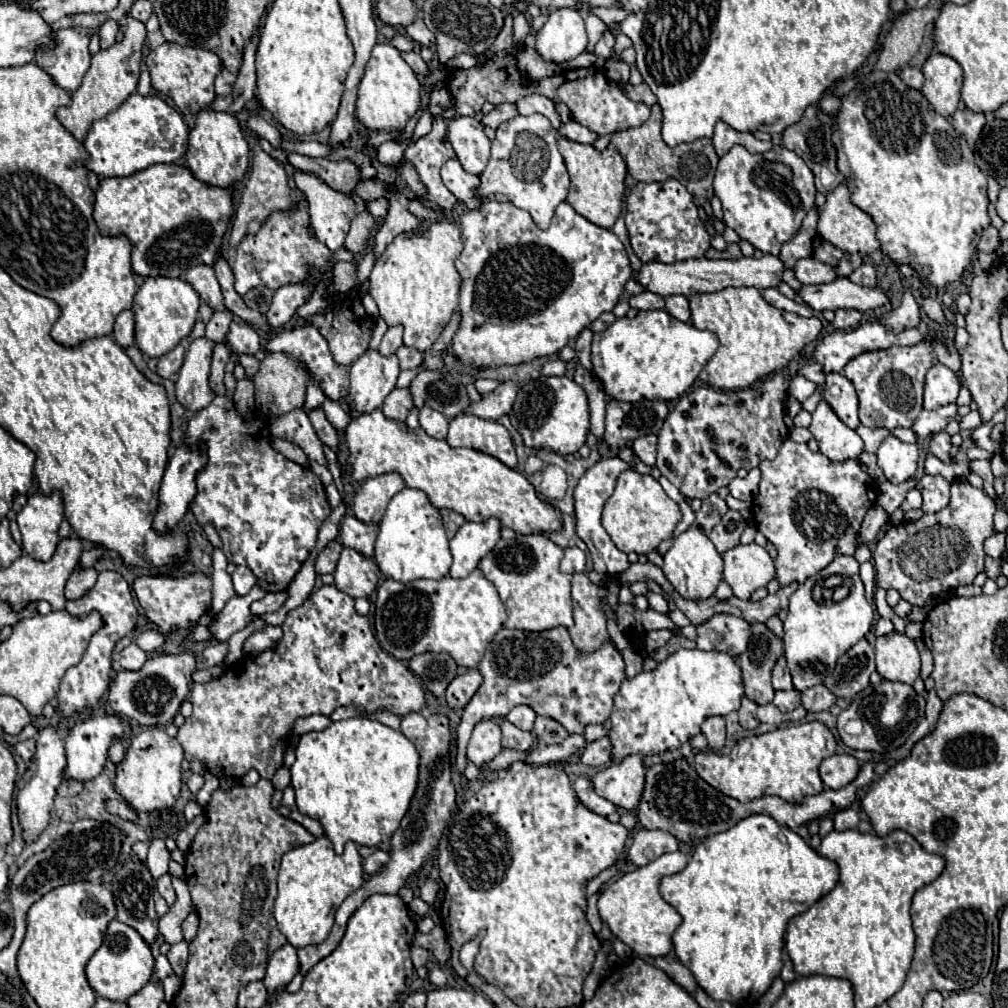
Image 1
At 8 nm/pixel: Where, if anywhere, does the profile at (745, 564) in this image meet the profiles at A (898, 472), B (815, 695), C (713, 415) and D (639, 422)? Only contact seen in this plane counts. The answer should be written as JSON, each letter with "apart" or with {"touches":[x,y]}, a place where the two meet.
{"A":"apart","B":"apart","C":"apart","D":"apart"}

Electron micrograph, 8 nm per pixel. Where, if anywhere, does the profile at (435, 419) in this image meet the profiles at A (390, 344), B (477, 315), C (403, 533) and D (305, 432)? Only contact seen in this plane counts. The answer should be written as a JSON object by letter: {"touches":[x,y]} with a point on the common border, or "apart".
{"A":"apart","B":"apart","C":"apart","D":"apart"}

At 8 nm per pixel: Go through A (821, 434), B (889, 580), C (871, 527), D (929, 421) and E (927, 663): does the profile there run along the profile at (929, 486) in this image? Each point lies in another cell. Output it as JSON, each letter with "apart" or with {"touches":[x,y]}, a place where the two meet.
{"A":"apart","B":{"touches":[943,507]},"C":"apart","D":"apart","E":"apart"}

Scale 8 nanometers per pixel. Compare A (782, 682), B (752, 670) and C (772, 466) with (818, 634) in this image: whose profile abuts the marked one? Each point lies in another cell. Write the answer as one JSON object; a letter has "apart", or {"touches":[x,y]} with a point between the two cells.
{"A":{"touches":[789,671]},"B":{"touches":[783,646]},"C":{"touches":[825,567]}}

